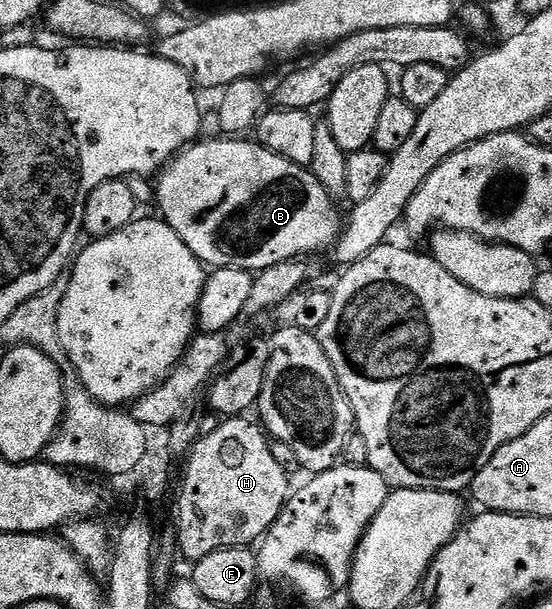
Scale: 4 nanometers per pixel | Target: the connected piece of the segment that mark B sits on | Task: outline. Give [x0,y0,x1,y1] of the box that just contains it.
[156,138,342,274]

